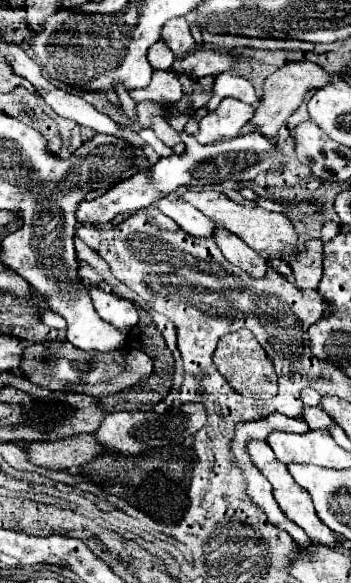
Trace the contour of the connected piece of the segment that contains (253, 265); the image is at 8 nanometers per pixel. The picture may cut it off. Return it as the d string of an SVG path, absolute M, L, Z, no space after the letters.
M214 227L214 241L220 247L222 255L232 263L250 273L254 279L262 279L266 275L268 263L254 249L250 249L242 239L230 233L224 227Z

